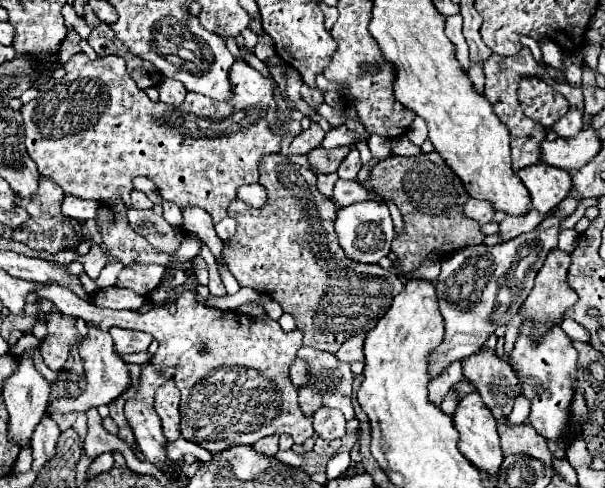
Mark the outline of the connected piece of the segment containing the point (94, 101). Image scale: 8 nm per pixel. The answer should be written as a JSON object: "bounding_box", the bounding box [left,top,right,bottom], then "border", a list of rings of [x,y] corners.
{"bounding_box":[21,53,301,225],"border":[[[77,53],[73,55],[65,65],[63,69],[67,71],[67,75],[59,81],[47,81],[49,83],[49,89],[43,91],[43,87],[39,89],[39,95],[29,101],[27,105],[21,107],[21,113],[23,113],[23,121],[25,121],[25,149],[27,149],[27,155],[35,161],[39,173],[43,177],[53,177],[53,181],[57,181],[57,185],[61,185],[61,189],[67,193],[67,195],[75,195],[79,199],[93,199],[93,201],[99,201],[99,203],[113,203],[113,201],[123,201],[125,207],[131,207],[131,201],[129,201],[129,193],[131,193],[131,181],[137,177],[137,175],[145,175],[149,177],[163,199],[167,201],[173,201],[177,203],[179,207],[181,205],[193,205],[193,207],[201,207],[205,209],[213,223],[217,225],[225,215],[227,215],[227,207],[229,203],[235,199],[237,195],[237,189],[245,183],[257,183],[259,179],[259,171],[257,171],[257,163],[259,159],[265,155],[265,153],[277,153],[279,151],[279,145],[281,145],[281,137],[279,135],[273,135],[271,133],[271,125],[279,125],[283,129],[287,129],[289,133],[293,135],[299,135],[301,133],[301,125],[281,125],[277,121],[277,103],[275,103],[275,81],[261,75],[259,71],[255,71],[251,65],[247,65],[243,59],[235,59],[233,67],[231,67],[231,81],[233,81],[233,97],[229,101],[213,101],[213,99],[207,99],[207,97],[201,97],[197,93],[187,93],[187,99],[181,107],[171,107],[171,105],[165,105],[165,103],[153,103],[149,101],[149,97],[145,95],[145,91],[139,91],[135,81],[129,77],[127,69],[125,69],[125,61],[119,57],[119,55],[107,55],[107,57],[99,57],[97,61],[91,61],[85,53]]]}

